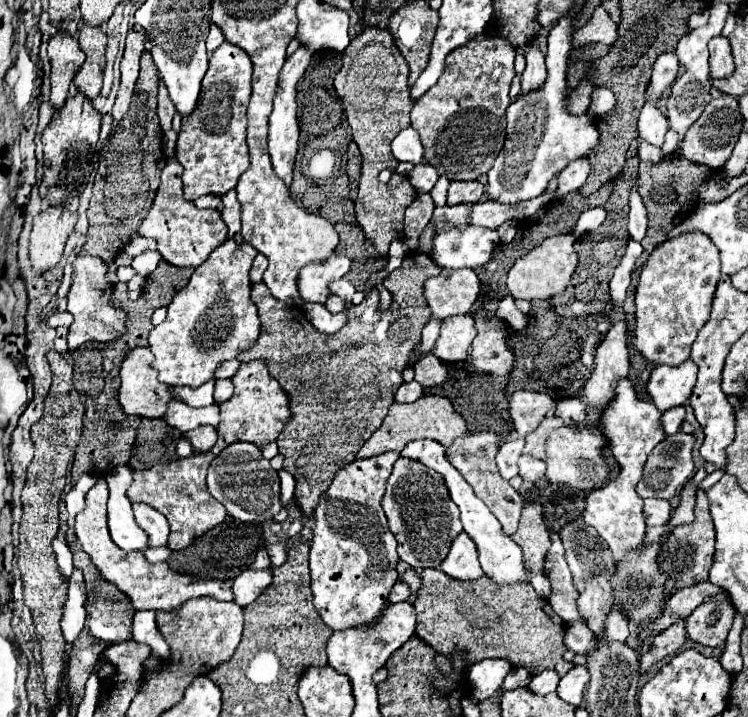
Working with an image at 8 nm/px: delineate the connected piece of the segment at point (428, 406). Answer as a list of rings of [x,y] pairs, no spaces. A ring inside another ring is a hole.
[[[425,394],[425,396],[421,396],[419,400],[415,400],[411,404],[401,404],[399,408],[389,408],[389,414],[385,416],[383,424],[363,444],[357,458],[371,458],[371,456],[377,456],[377,454],[389,452],[389,450],[401,452],[407,442],[417,440],[417,438],[433,438],[433,440],[439,440],[447,448],[447,446],[451,446],[451,442],[459,434],[465,434],[465,432],[467,432],[465,420],[455,412],[449,398],[435,396],[435,394]]]

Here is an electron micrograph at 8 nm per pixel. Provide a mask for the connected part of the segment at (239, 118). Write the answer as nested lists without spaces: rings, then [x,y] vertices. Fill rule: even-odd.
[[[223,42],[211,54],[197,108],[191,118],[183,118],[177,138],[177,160],[185,168],[183,190],[187,200],[197,200],[203,194],[223,196],[235,188],[239,176],[247,170],[249,152],[245,144],[245,112],[251,96],[251,72],[253,64],[239,46]]]

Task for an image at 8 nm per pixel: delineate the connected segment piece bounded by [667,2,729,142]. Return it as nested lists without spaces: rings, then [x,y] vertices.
[[[715,2],[711,6],[711,14],[709,14],[709,22],[701,28],[695,28],[691,30],[687,36],[683,36],[677,44],[677,58],[679,62],[685,66],[685,72],[673,82],[671,86],[671,96],[667,100],[667,120],[669,120],[669,126],[671,130],[675,130],[683,142],[689,126],[703,114],[705,106],[711,102],[711,78],[709,78],[709,50],[707,50],[707,44],[711,38],[719,36],[721,30],[723,30],[723,24],[725,24],[725,16],[729,14],[729,6],[723,4],[723,2]]]

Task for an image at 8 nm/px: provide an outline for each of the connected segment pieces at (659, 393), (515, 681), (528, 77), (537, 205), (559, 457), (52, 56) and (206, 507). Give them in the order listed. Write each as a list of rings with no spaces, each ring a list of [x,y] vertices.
[[[691,360],[679,364],[677,368],[671,368],[671,366],[655,366],[653,372],[651,372],[651,378],[647,382],[647,392],[649,396],[653,398],[655,406],[665,412],[673,406],[681,406],[685,404],[685,400],[691,396],[691,390],[695,386],[695,364]]]
[[[513,668],[513,670],[507,674],[507,678],[505,678],[503,692],[505,692],[507,688],[523,688],[523,686],[529,686],[529,680],[531,680],[531,676],[529,676],[527,670],[523,670],[523,668]]]
[[[537,40],[525,46],[525,58],[527,58],[527,68],[521,74],[521,94],[529,94],[545,84],[547,70],[545,70],[545,58],[539,52]]]
[[[545,192],[533,200],[527,202],[519,202],[519,204],[501,204],[497,200],[483,200],[473,204],[473,212],[471,212],[471,224],[483,226],[483,228],[493,228],[497,230],[505,220],[511,218],[531,218],[533,214],[537,214],[551,198],[555,196],[555,192]]]
[[[563,426],[561,430],[553,430],[547,438],[547,480],[555,486],[561,486],[569,496],[575,496],[581,490],[595,490],[607,484],[611,468],[603,456],[605,436],[599,428],[573,428]]]
[[[57,34],[49,40],[49,60],[51,60],[51,106],[59,110],[65,104],[69,86],[73,82],[75,72],[79,72],[85,62],[85,54],[81,52],[75,38],[67,34]]]
[[[203,452],[203,454],[191,454],[189,458],[175,460],[169,464],[159,464],[147,470],[133,470],[133,482],[127,490],[127,498],[131,502],[145,502],[159,510],[171,524],[171,534],[169,534],[169,548],[171,550],[181,550],[191,544],[193,538],[205,534],[207,530],[215,528],[221,524],[227,516],[225,508],[207,492],[205,476],[207,468],[213,460],[213,452]]]

